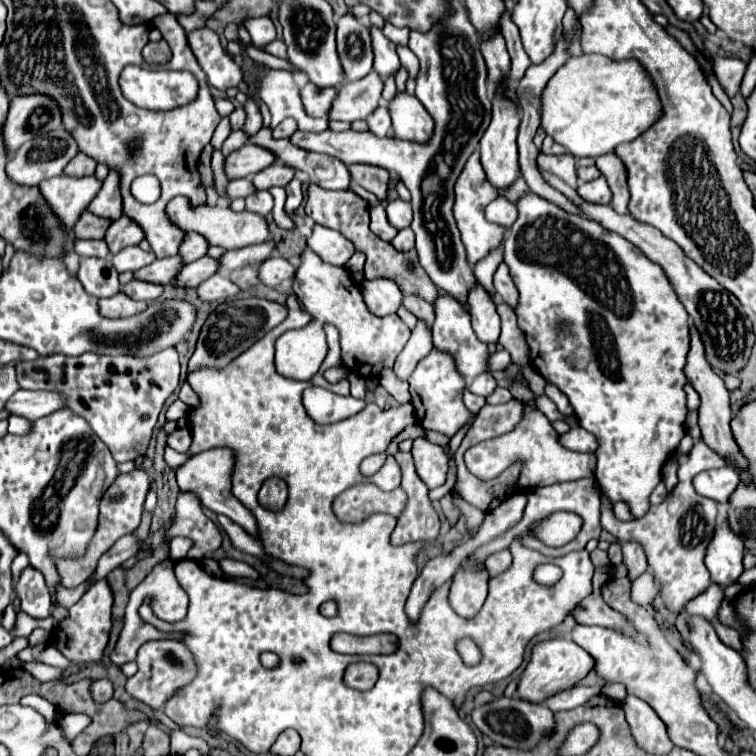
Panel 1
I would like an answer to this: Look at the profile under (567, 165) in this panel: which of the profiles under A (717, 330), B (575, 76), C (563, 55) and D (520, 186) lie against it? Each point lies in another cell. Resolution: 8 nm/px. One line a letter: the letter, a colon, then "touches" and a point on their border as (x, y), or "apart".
A: touches (558, 177)
B: touches (572, 155)
C: touches (536, 158)
D: apart

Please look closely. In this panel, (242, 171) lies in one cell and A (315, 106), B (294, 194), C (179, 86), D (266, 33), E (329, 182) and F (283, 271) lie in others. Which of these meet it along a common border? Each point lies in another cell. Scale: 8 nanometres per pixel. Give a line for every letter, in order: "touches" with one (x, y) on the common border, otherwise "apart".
A: apart
B: apart
C: apart
D: apart
E: touches (264, 146)
F: apart

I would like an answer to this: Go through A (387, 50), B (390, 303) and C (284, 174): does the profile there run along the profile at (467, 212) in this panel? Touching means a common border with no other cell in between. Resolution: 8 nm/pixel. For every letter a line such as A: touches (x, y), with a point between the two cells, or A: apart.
A: apart
B: apart
C: apart

